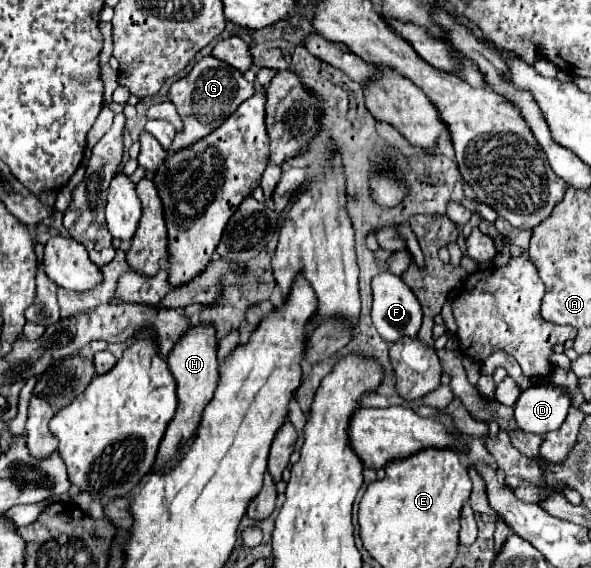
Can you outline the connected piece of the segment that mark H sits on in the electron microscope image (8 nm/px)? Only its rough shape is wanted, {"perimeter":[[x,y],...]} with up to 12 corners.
{"perimeter":[[196,323],[168,355],[178,409],[150,469],[194,437],[218,385],[216,335]]}

